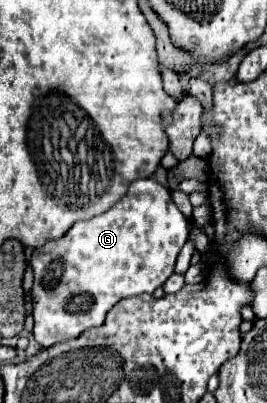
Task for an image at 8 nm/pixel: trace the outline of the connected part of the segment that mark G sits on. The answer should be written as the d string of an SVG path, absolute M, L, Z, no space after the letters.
M152 178L134 180L128 192L114 204L108 212L98 214L90 220L76 222L62 238L48 240L40 246L30 260L34 270L32 296L32 316L34 316L34 338L42 348L58 342L68 342L78 338L84 330L104 324L106 312L122 298L152 294L160 288L172 274L178 252L188 240L188 220L172 204L170 192Z

